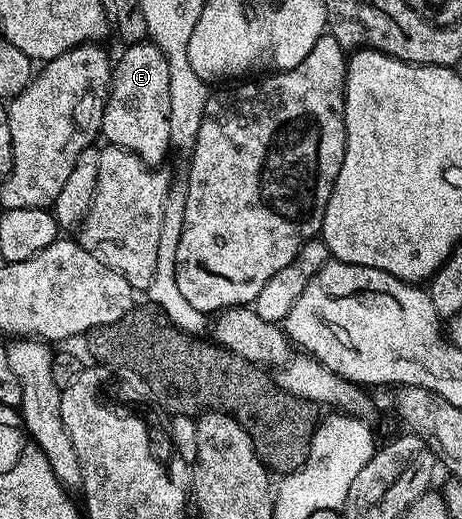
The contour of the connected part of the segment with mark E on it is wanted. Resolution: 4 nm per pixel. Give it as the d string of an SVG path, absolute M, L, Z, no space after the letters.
M145 39L136 45L127 46L125 53L115 58L112 70L112 89L108 93L106 111L102 115L100 128L103 140L108 145L116 145L138 155L147 165L163 166L164 156L170 153L170 67L166 63L166 55L162 55L159 47L151 40Z

